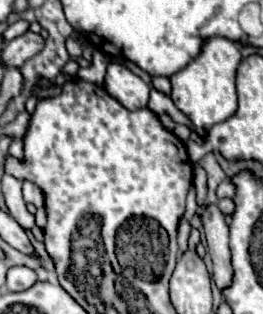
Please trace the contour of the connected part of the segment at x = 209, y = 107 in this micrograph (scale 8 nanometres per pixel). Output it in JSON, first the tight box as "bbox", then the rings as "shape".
{"bbox":[170,36,242,128],"shape":[[[212,36],[202,44],[200,54],[182,70],[170,76],[172,84],[172,102],[176,108],[190,118],[196,128],[210,128],[218,122],[224,122],[236,112],[236,66],[242,60],[238,48],[232,40],[222,36]]]}

